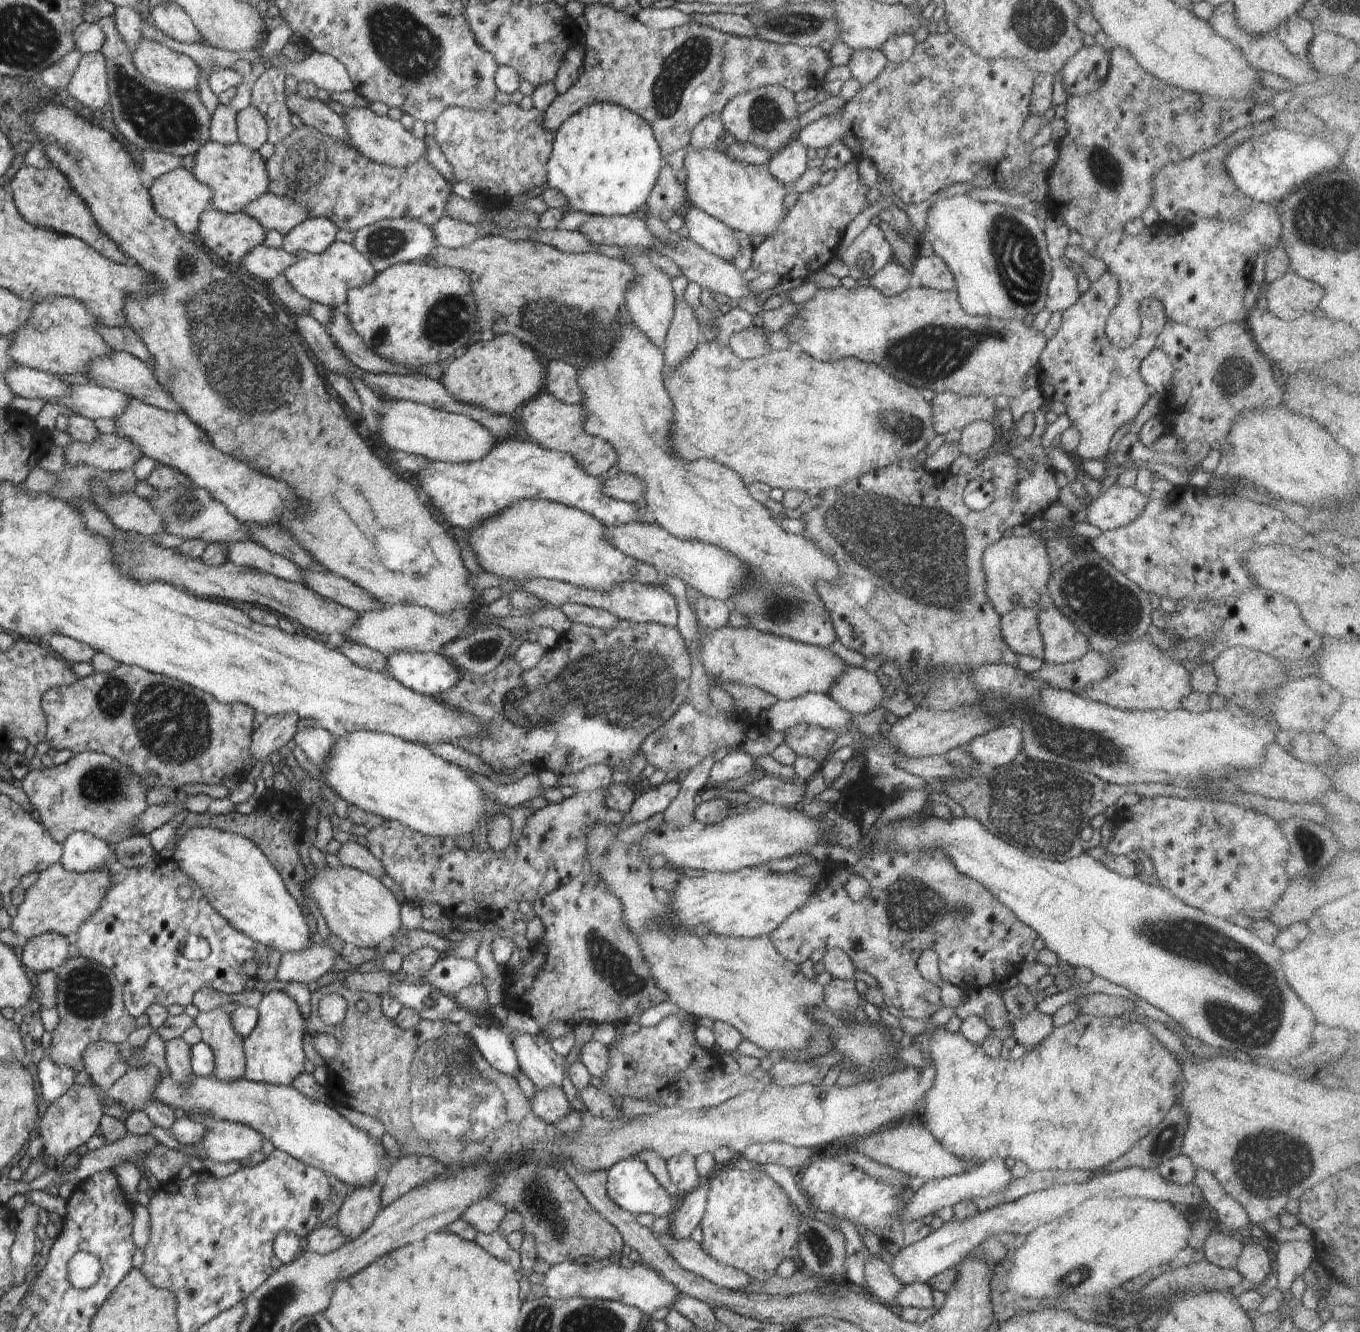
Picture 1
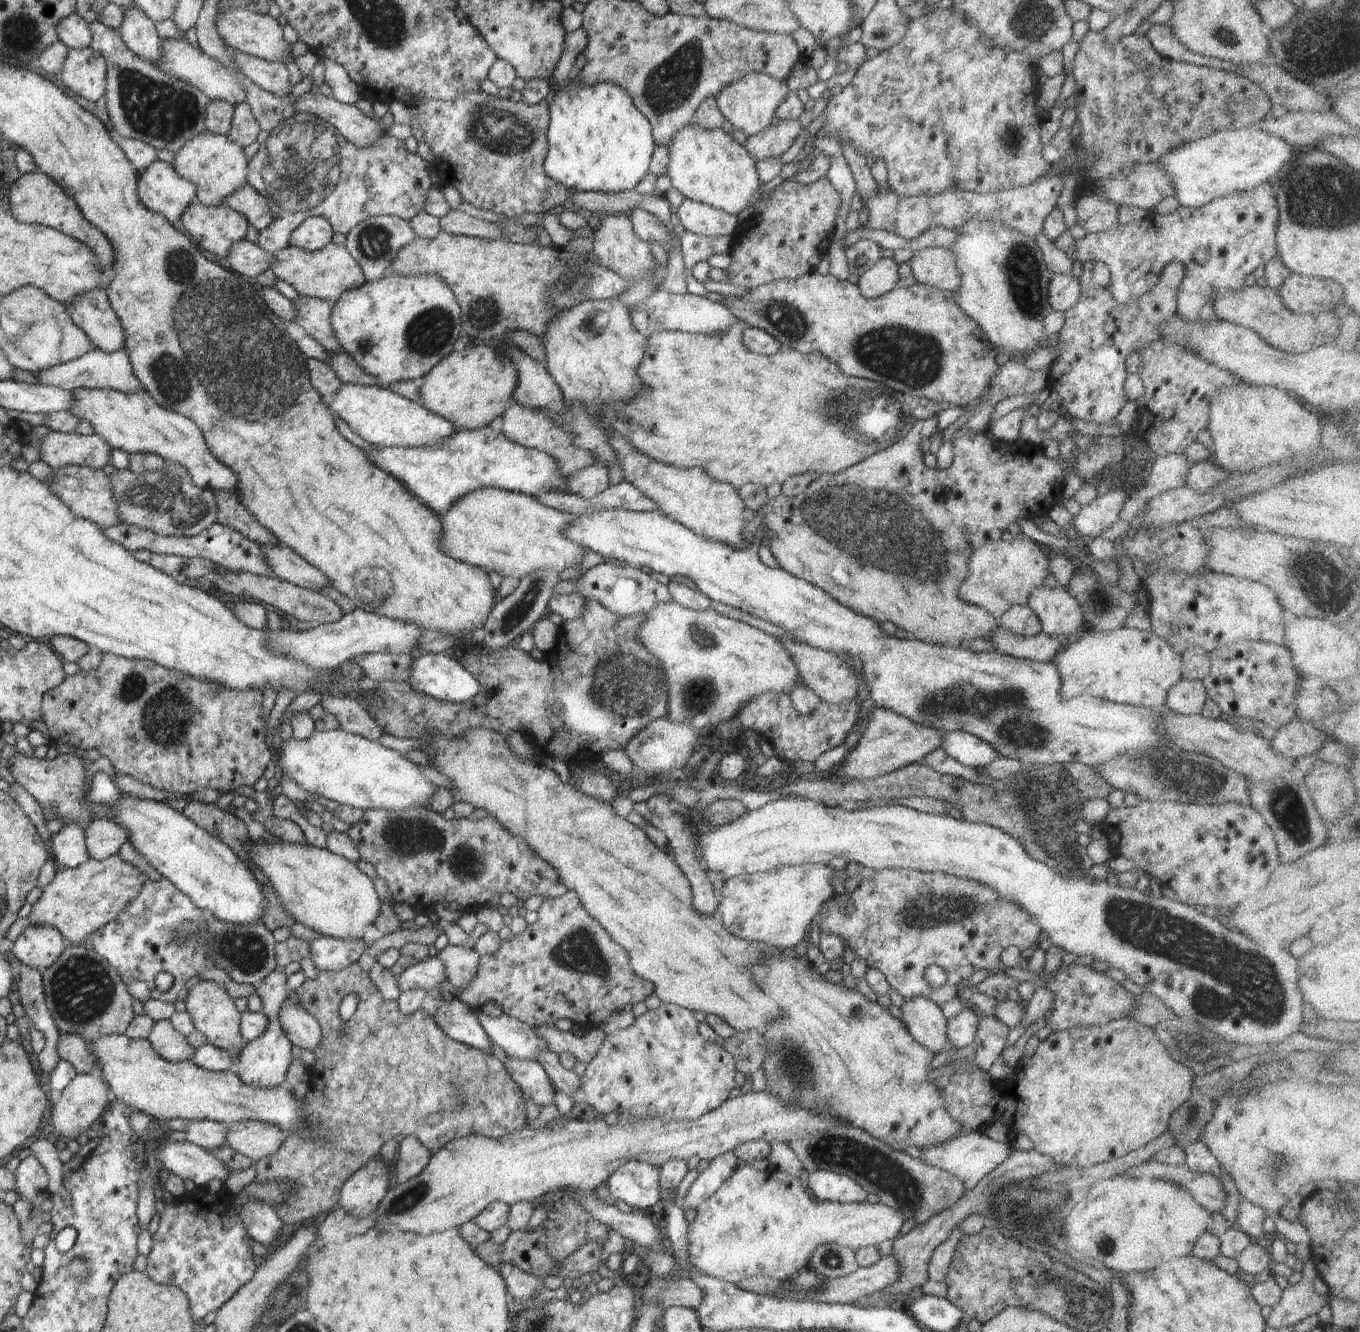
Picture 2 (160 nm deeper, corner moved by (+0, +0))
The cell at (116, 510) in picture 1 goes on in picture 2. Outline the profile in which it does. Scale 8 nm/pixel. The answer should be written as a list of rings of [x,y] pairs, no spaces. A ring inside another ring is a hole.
[[[64,466],[64,468],[58,468],[54,472],[54,476],[44,483],[52,490],[52,494],[56,494],[76,516],[82,516],[82,518],[98,524],[102,529],[120,524],[120,518],[116,512],[118,502],[114,500],[112,484],[110,484],[109,475],[104,470]]]

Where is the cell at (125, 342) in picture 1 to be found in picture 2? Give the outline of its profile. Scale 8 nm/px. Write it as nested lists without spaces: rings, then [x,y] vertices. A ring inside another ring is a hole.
[[[92,290],[65,304],[72,322],[82,328],[92,340],[94,348],[110,353],[124,351],[124,328],[112,310],[106,291]]]

